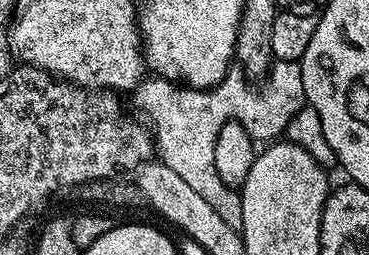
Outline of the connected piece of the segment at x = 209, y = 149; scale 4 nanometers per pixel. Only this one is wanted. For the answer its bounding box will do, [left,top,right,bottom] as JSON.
[133,62,307,229]

